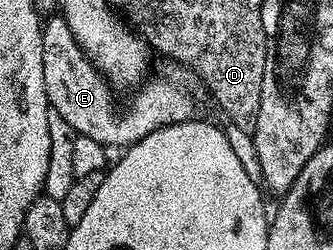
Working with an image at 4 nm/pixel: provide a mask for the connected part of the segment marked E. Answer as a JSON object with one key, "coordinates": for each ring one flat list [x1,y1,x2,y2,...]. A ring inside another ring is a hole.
{"coordinates":[[51,16,42,23,42,27,41,72,45,75,47,104,61,114,76,135,89,137,106,148,126,148,149,136,157,128,189,122,196,117,195,102,190,92,171,78,148,77,134,91,136,94,127,106,127,114,118,110,115,107,115,94,111,91,114,90,112,83,87,59,87,53,79,47,73,32,69,32,67,21,62,16]]}

